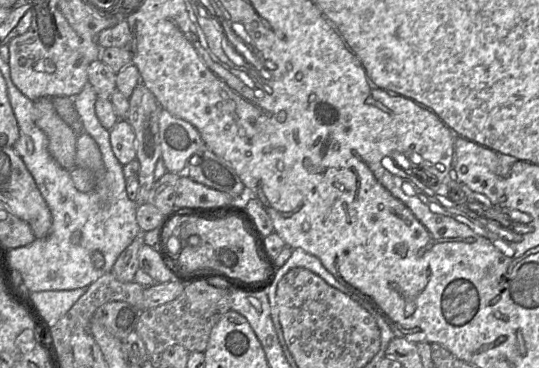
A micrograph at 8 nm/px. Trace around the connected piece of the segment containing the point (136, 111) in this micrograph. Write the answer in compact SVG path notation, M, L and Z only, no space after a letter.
M141 82L128 99L126 120L135 133L136 159L139 162L139 190L135 201L138 207L148 203L155 182L154 171L161 157L159 115L162 108L154 94Z

